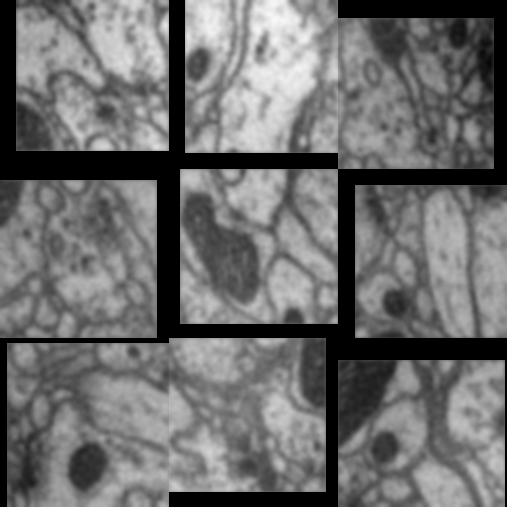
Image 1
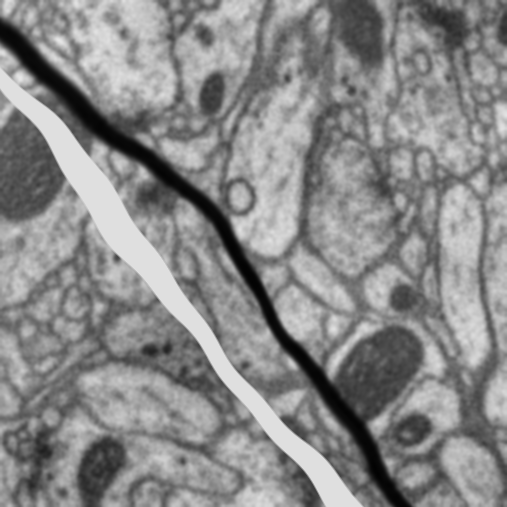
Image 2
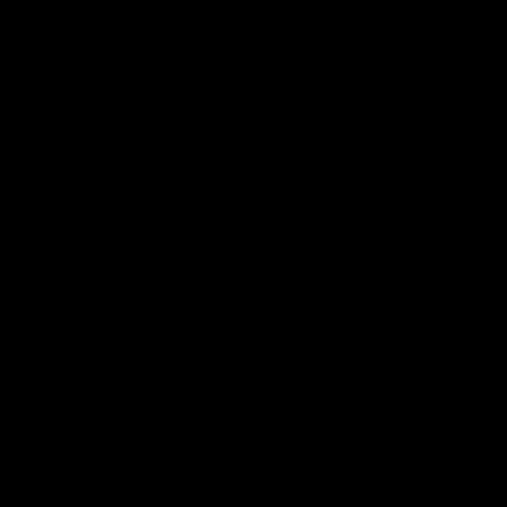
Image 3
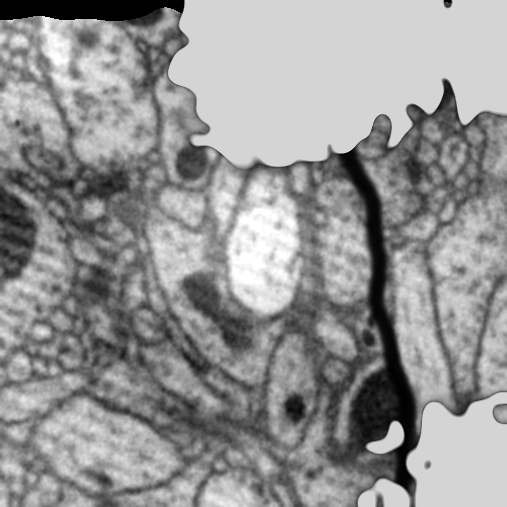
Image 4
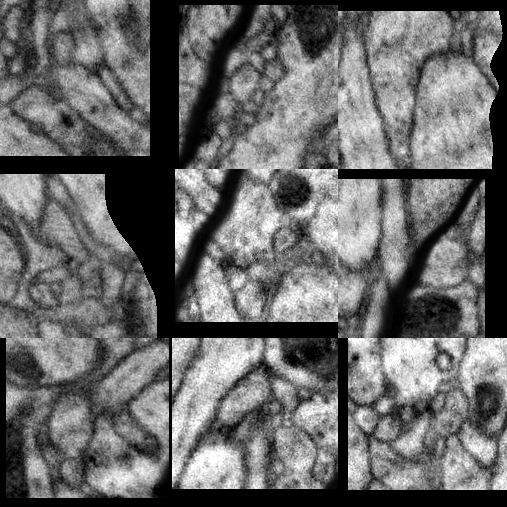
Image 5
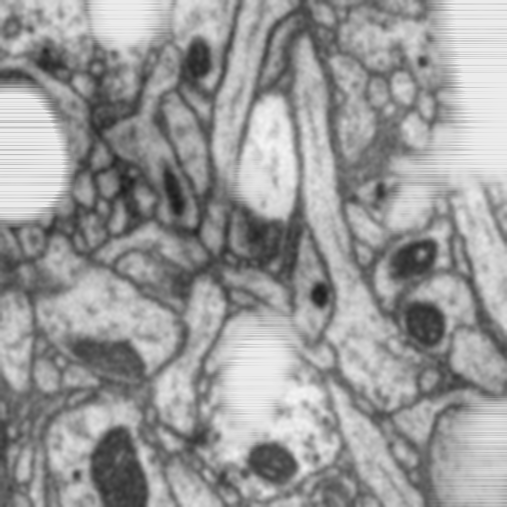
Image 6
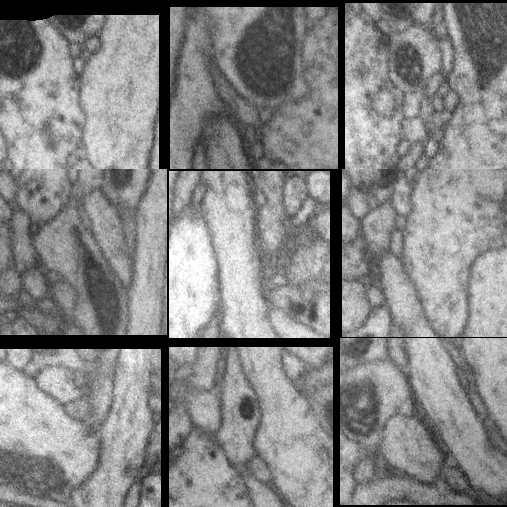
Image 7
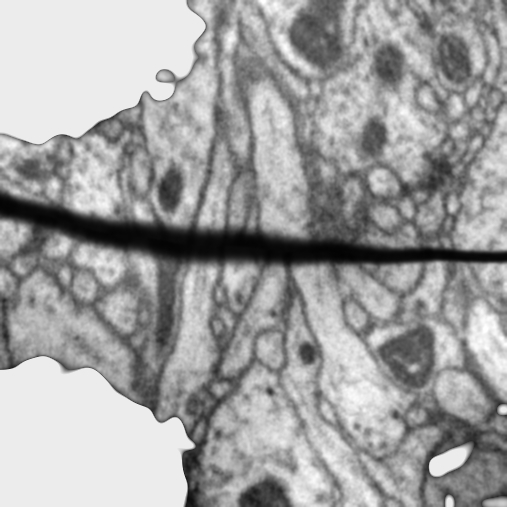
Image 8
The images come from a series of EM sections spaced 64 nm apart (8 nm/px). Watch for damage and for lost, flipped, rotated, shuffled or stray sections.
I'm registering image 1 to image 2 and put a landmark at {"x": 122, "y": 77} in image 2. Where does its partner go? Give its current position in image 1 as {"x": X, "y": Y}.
{"x": 116, "y": 47}

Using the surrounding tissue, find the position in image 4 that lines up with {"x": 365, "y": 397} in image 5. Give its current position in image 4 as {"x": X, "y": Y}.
{"x": 56, "y": 181}

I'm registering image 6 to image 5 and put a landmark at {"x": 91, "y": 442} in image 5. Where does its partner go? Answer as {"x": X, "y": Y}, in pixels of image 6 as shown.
{"x": 197, "y": 426}

